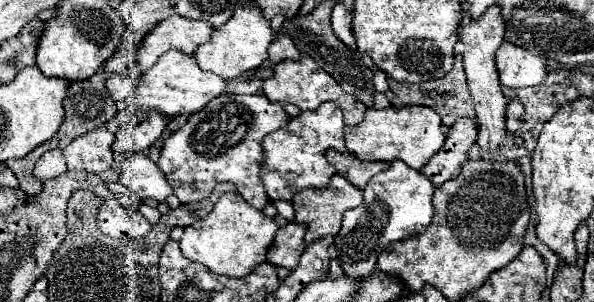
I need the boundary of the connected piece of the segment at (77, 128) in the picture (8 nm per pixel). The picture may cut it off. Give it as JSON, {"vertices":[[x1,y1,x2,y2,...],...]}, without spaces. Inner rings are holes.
{"vertices":[[95,74,83,82,71,82,65,98,65,120,59,128,59,148,63,150,71,138,99,128,113,120,117,106,105,88,105,76]]}

